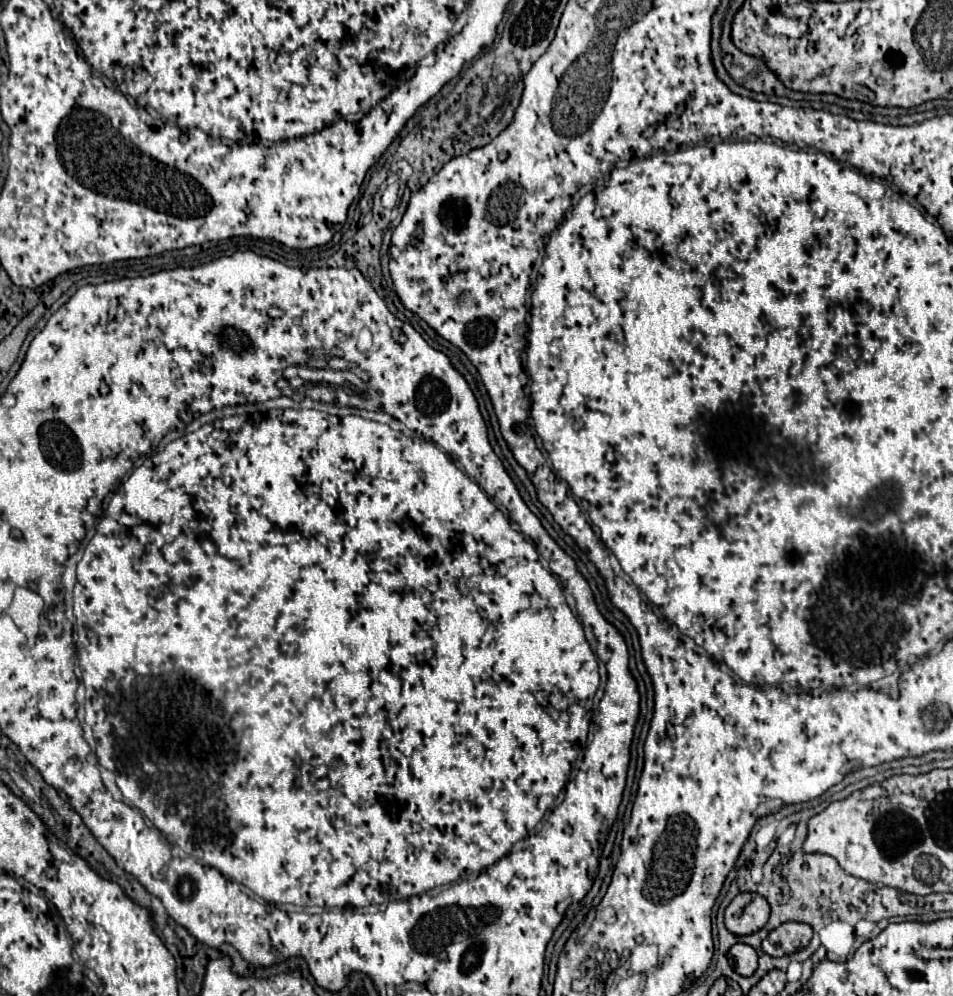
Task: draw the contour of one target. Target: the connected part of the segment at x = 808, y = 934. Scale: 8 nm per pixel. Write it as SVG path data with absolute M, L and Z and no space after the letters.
M786 921L766 935L766 939L762 941L762 949L772 957L788 955L796 951L796 939L800 941L800 947L806 947L812 939L812 927L808 923Z

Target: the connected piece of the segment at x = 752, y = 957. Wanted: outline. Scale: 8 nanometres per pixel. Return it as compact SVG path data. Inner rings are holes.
M736 943L728 951L728 957L730 957L730 963L732 963L734 971L744 975L744 977L750 977L756 971L756 967L758 967L756 951L754 951L754 947L750 947L746 943Z

